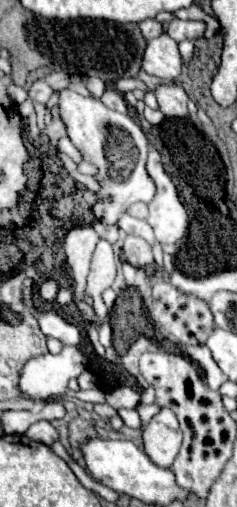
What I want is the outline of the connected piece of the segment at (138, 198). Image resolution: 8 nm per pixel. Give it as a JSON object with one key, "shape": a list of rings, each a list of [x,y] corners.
{"shape":[[[72,90],[60,92],[60,114],[68,128],[70,140],[82,150],[84,160],[98,166],[98,182],[104,186],[102,200],[94,204],[94,214],[102,224],[116,224],[118,216],[134,202],[150,202],[156,194],[156,186],[146,172],[148,140],[142,128],[128,116],[106,108],[96,98],[80,96]]]}

